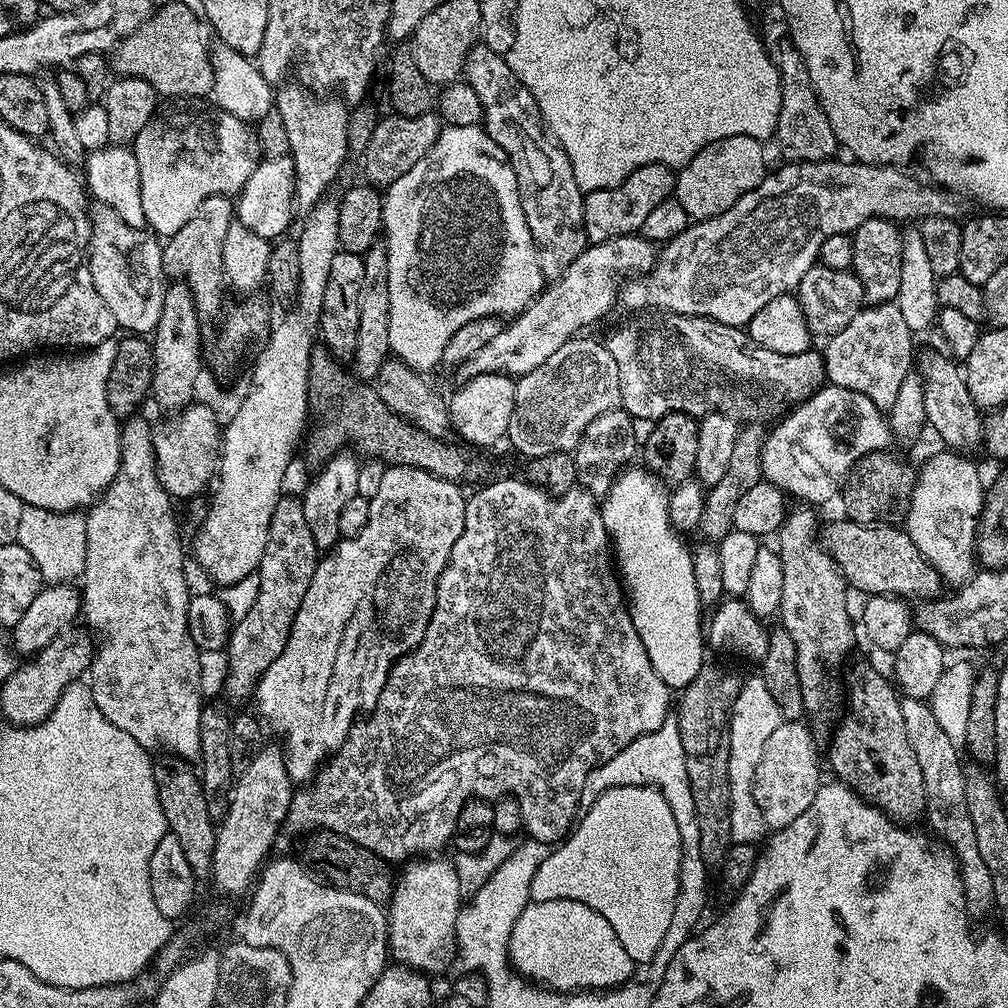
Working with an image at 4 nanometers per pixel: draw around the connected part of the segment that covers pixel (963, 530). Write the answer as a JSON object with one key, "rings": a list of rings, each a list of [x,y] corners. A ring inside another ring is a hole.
{"rings":[[[940,450],[920,468],[916,485],[910,488],[910,507],[906,517],[906,531],[921,551],[926,562],[939,574],[945,585],[963,585],[972,579],[978,568],[976,559],[976,527],[980,525],[980,512],[984,509],[985,481],[980,481],[980,472],[967,460],[967,455],[956,450]]]}

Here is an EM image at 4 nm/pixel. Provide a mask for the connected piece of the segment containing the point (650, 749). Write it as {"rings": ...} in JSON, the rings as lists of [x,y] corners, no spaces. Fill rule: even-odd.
{"rings":[[[675,722],[663,724],[642,738],[636,738],[624,747],[612,759],[600,764],[587,775],[585,803],[592,805],[594,801],[608,789],[632,785],[651,786],[660,790],[664,798],[672,796],[672,764],[685,762],[684,749],[680,740],[679,727]]]}

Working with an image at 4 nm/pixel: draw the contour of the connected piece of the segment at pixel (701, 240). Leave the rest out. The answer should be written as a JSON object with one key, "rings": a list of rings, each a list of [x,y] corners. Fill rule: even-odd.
{"rings":[[[840,158],[811,162],[788,162],[781,172],[765,175],[754,190],[742,194],[730,210],[709,220],[689,223],[678,238],[669,240],[659,249],[656,263],[649,272],[629,279],[621,287],[618,300],[628,310],[659,310],[677,312],[683,316],[705,316],[726,326],[744,328],[773,298],[795,293],[802,274],[816,263],[822,242],[830,234],[855,233],[862,222],[877,216],[883,220],[919,222],[925,216],[959,217],[960,204],[951,191],[931,183],[915,180],[903,167],[890,164],[843,164]]]}

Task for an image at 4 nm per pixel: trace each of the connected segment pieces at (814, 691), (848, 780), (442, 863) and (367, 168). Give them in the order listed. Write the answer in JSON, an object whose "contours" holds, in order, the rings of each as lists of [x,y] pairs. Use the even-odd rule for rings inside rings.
{"contours":[[[[796,506],[785,515],[778,533],[778,551],[782,562],[782,602],[778,613],[779,623],[794,638],[798,650],[798,682],[802,686],[804,712],[824,724],[832,716],[836,704],[836,680],[832,671],[848,656],[856,644],[852,629],[854,616],[848,613],[850,588],[845,583],[831,554],[821,543],[816,516],[811,507]]],[[[868,664],[852,668],[852,681],[848,684],[848,713],[840,729],[832,736],[826,764],[832,767],[837,781],[853,788],[857,794],[881,808],[890,819],[912,822],[925,815],[928,799],[926,782],[922,782],[922,766],[914,755],[910,734],[906,734],[906,721],[902,719],[902,696],[895,683]]],[[[432,854],[427,858],[413,858],[403,865],[400,877],[395,877],[392,885],[392,899],[386,904],[388,920],[388,950],[391,959],[397,965],[415,968],[425,974],[440,972],[448,963],[453,963],[456,955],[456,925],[452,923],[452,908],[444,904],[444,892],[452,888],[452,880],[444,880],[444,868],[453,861],[440,854]]],[[[429,110],[420,116],[398,116],[395,114],[381,115],[374,126],[374,134],[370,134],[370,142],[364,147],[362,159],[364,159],[363,179],[372,187],[386,190],[414,162],[418,162],[434,146],[434,142],[440,137],[442,121],[435,111]]]]}

